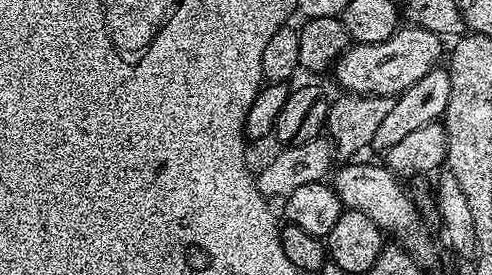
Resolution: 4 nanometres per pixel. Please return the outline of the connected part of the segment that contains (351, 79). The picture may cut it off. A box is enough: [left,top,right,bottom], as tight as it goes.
[335,26,442,97]

